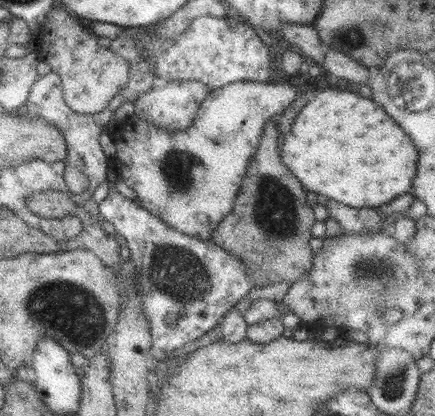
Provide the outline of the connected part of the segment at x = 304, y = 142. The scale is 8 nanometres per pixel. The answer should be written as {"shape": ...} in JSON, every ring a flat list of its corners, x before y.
{"shape":[[321,90,295,116,286,135,279,143,281,163,307,190,317,192,329,200,347,204,351,208,376,208,385,205,411,188,415,176,417,150,397,124,370,98,345,90]]}

